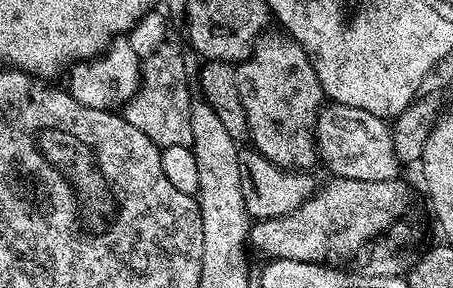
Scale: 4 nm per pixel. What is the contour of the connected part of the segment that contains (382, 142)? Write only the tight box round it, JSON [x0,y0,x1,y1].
[316,103,402,181]

